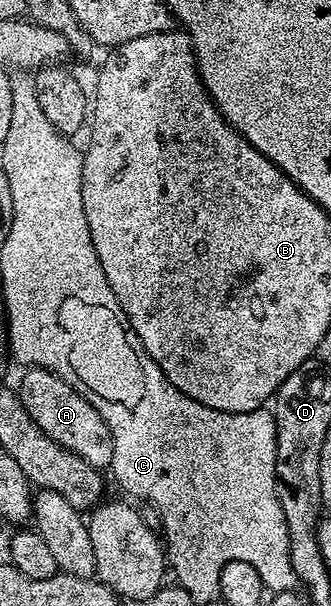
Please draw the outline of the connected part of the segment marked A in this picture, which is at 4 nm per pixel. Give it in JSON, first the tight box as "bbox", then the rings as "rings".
{"bbox":[16,367,114,471],"rings":[[[30,367],[23,373],[26,374],[23,375],[22,382],[16,385],[16,392],[36,427],[40,427],[44,435],[56,439],[56,443],[68,447],[68,451],[80,455],[80,459],[84,459],[92,467],[100,471],[109,470],[114,440],[108,431],[108,423],[100,419],[100,411],[96,411],[96,407],[92,407],[92,403],[88,403],[88,399],[84,399],[80,391],[64,383],[64,379],[60,379],[52,371]]]}

